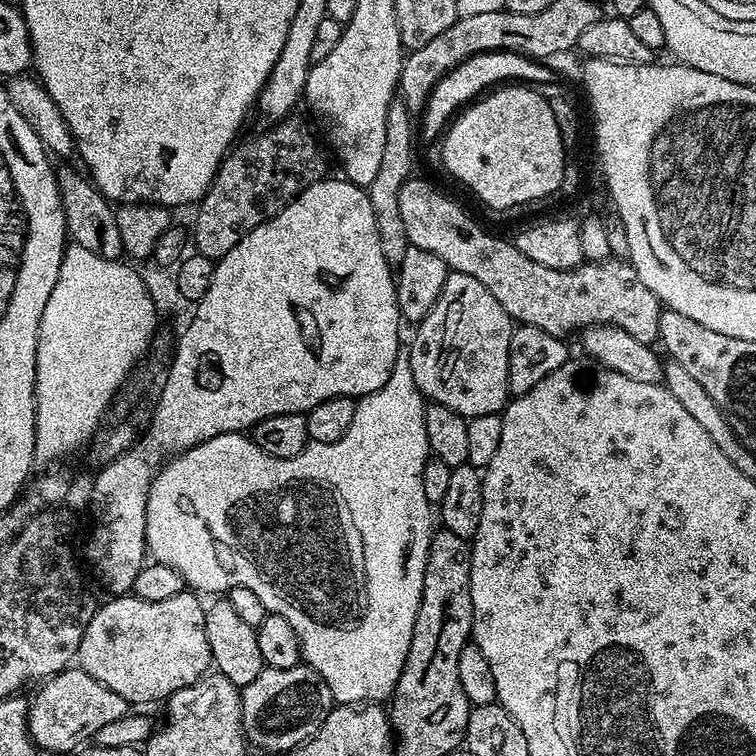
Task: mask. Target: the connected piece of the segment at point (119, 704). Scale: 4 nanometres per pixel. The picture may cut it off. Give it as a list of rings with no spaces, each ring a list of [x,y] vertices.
[[[69,666],[63,672],[47,677],[39,685],[36,697],[31,697],[28,705],[28,732],[32,735],[32,741],[37,749],[48,752],[72,752],[75,753],[81,746],[87,745],[109,722],[118,722],[122,717],[129,715],[130,706],[114,690],[102,686],[90,674],[86,674],[79,666]]]

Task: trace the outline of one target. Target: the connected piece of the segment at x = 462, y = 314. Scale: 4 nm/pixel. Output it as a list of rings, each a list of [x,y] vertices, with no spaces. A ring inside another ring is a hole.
[[[449,271],[446,286],[442,286],[442,294],[438,298],[434,310],[430,310],[430,314],[426,314],[426,318],[420,321],[415,329],[415,332],[417,331],[416,337],[413,338],[412,345],[407,349],[410,354],[410,370],[414,370],[414,382],[418,382],[418,390],[424,395],[425,401],[446,406],[465,418],[481,416],[482,414],[494,414],[495,412],[503,413],[510,399],[508,391],[508,355],[510,354],[510,338],[512,337],[513,327],[512,317],[506,314],[506,310],[502,310],[498,298],[494,298],[494,294],[490,294],[490,290],[486,290],[486,286],[482,286],[482,282],[478,282],[478,278],[470,278],[470,274]]]

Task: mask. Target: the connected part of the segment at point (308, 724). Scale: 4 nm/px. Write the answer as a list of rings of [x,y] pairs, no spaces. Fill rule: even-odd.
[[[301,662],[289,668],[265,666],[240,693],[244,738],[253,749],[291,753],[320,729],[334,707],[330,686],[314,669]]]

